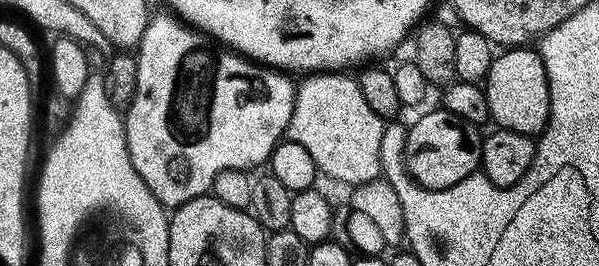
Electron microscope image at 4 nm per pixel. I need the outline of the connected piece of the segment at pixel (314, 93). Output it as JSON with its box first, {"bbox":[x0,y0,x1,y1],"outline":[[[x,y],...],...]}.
{"bbox":[286,72,385,186],"outline":[[[337,72],[305,76],[295,90],[286,135],[289,142],[307,149],[321,172],[359,186],[378,177],[380,141],[385,128],[384,121],[368,106],[357,80],[348,76]]]}

